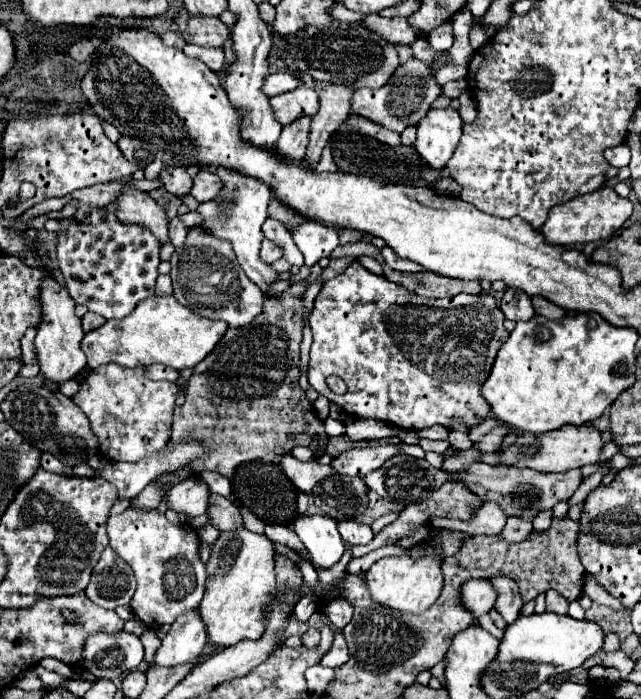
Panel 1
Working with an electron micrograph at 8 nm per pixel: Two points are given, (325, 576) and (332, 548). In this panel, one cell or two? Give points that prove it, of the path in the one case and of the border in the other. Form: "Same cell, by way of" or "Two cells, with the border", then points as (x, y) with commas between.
Two cells, with the border (315, 567), (330, 569), (332, 566), (338, 563), (346, 550), (344, 542)

